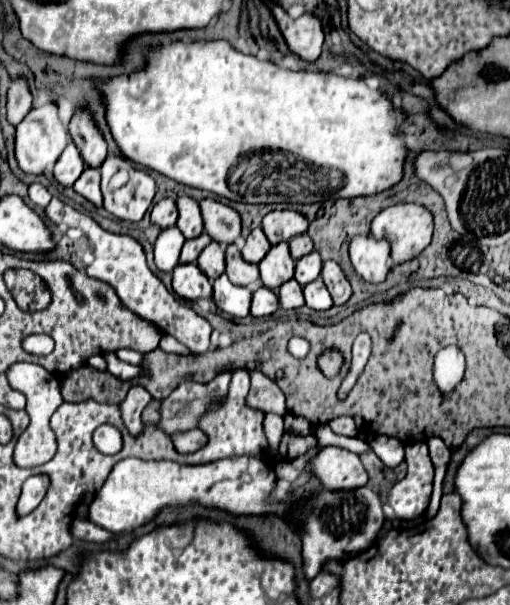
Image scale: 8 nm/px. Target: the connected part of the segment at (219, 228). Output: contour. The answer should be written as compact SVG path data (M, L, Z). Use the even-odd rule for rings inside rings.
M202 199L200 209L206 233L214 241L230 245L240 237L240 215L232 207L214 199Z

